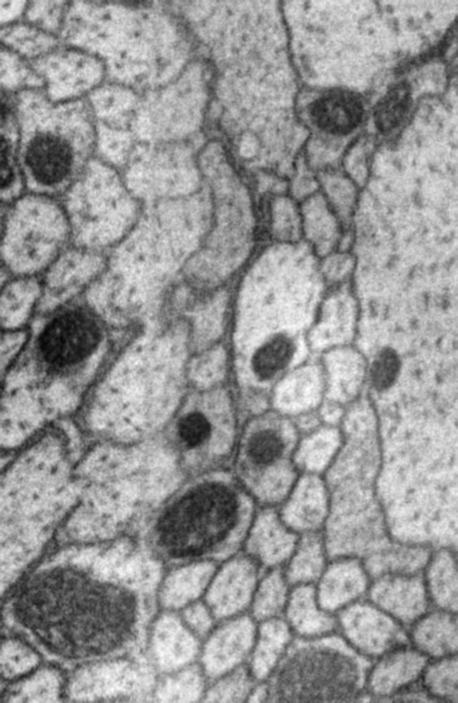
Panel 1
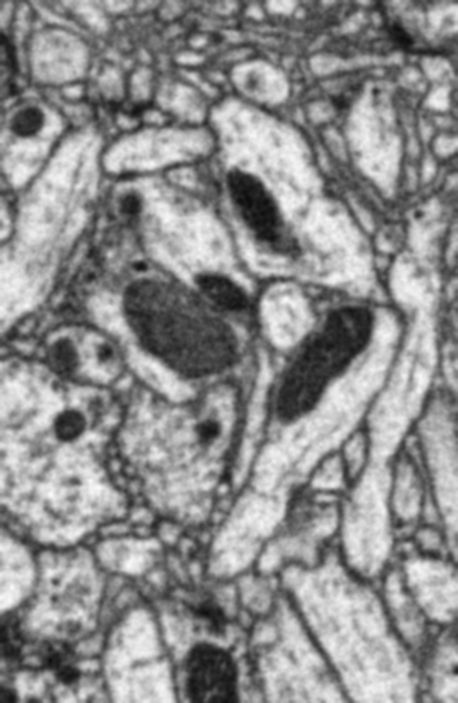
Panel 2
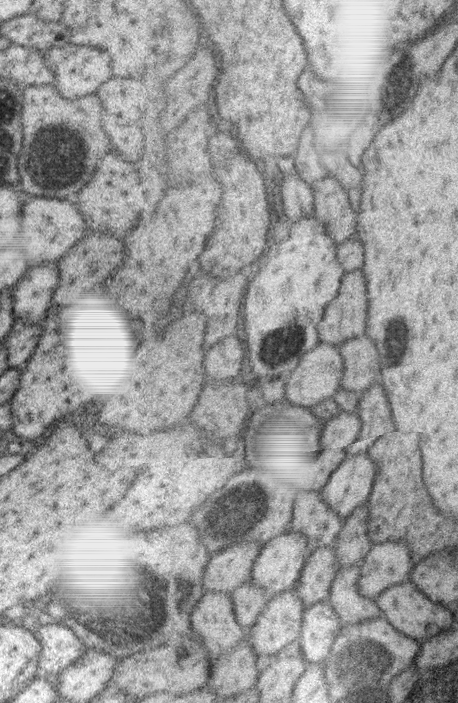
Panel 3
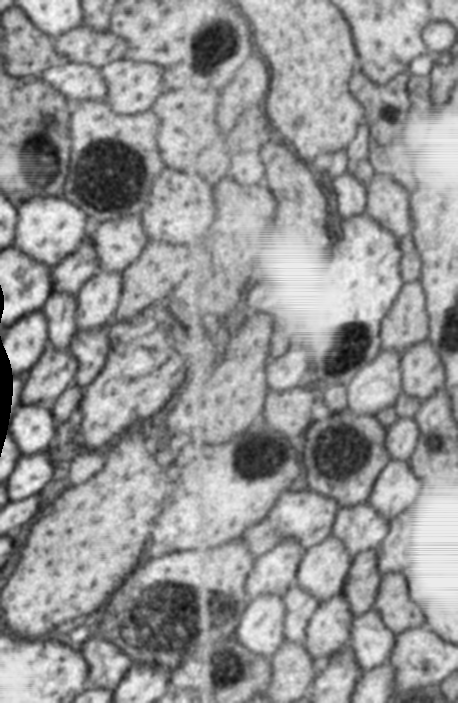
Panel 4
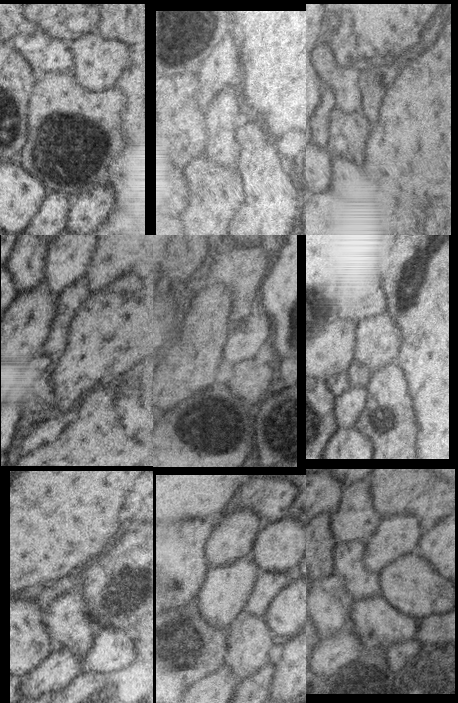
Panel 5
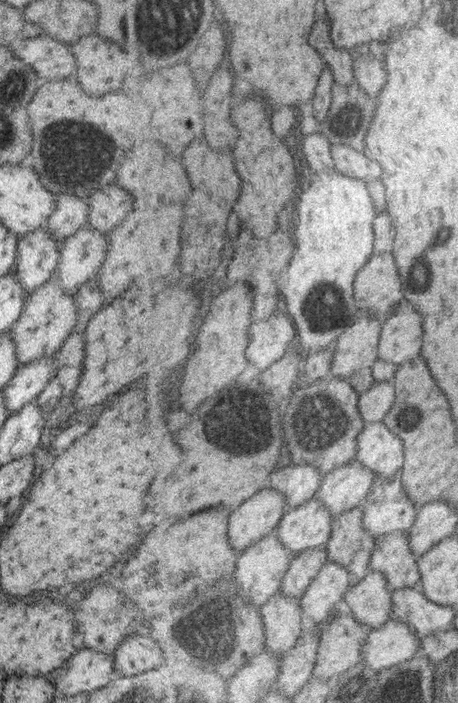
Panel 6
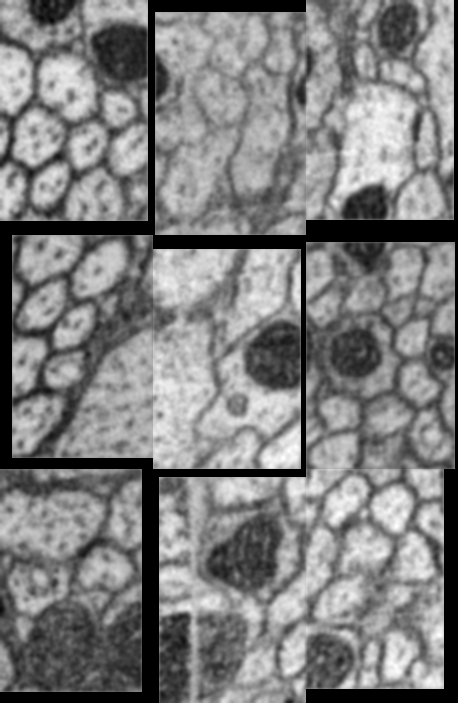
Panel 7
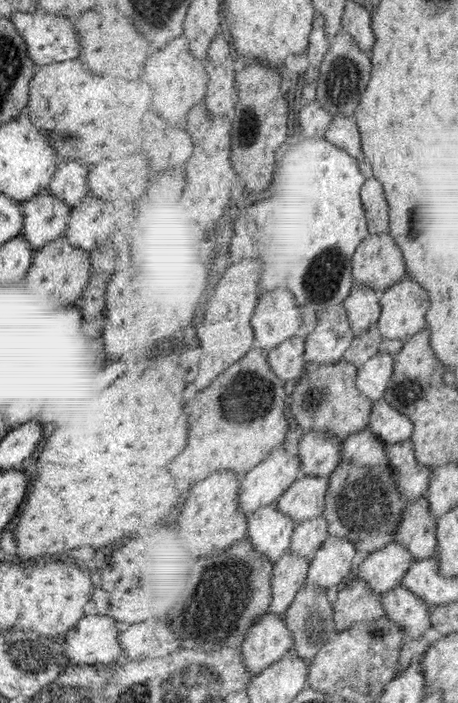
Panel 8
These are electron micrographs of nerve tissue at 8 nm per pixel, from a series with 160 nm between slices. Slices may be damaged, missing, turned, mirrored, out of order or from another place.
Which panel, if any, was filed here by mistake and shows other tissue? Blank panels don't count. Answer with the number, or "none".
2

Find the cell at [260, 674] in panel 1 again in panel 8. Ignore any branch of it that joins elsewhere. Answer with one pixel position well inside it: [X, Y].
[386, 569]

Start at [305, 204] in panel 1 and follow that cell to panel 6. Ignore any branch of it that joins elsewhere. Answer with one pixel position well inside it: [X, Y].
[348, 160]

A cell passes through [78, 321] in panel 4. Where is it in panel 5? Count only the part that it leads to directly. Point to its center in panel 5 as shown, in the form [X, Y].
[69, 254]

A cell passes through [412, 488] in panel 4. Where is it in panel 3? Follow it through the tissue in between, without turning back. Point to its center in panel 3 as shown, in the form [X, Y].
[351, 487]

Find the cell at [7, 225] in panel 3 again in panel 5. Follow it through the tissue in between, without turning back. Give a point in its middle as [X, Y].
[9, 196]

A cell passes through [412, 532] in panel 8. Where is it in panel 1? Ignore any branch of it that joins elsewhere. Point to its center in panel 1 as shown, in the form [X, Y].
[304, 613]

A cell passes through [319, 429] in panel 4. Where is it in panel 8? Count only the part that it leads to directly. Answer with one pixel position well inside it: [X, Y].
[327, 398]

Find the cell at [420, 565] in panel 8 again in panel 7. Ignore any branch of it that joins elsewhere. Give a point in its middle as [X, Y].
[432, 519]

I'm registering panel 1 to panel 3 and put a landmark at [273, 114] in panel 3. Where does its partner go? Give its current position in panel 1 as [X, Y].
[278, 114]

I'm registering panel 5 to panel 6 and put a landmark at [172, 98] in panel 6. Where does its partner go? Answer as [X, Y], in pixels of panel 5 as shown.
[190, 97]

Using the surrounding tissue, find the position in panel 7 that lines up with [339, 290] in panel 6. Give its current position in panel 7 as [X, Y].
[372, 212]

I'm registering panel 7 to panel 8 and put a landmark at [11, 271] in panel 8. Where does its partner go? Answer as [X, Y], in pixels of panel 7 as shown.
[65, 176]

